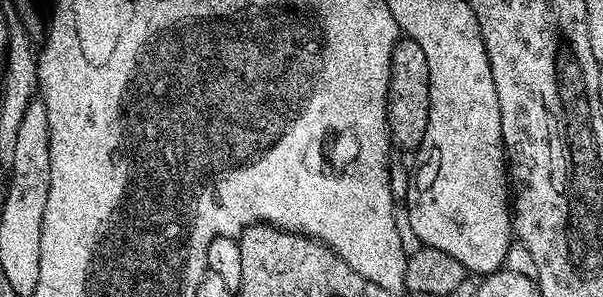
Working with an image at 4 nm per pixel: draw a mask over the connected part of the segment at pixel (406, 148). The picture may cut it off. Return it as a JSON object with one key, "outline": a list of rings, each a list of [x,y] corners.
{"outline":[[[401,38],[397,40],[394,46],[394,54],[390,58],[390,82],[388,83],[388,138],[393,149],[398,149],[401,153],[412,154],[420,147],[422,138],[426,138],[426,122],[430,122],[430,66],[426,66],[426,53],[422,51],[422,46],[418,42]]]}

